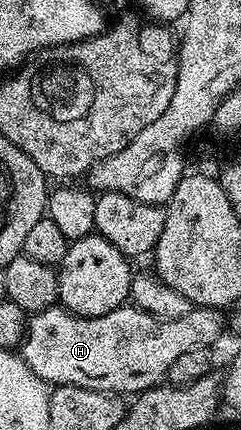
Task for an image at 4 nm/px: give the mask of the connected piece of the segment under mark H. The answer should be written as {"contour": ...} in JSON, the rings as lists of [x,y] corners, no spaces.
{"contour":[[[131,303],[121,305],[115,311],[107,311],[107,315],[80,317],[69,313],[66,309],[54,307],[32,314],[28,318],[25,336],[19,346],[19,356],[39,375],[39,379],[49,382],[50,386],[74,385],[87,387],[100,393],[118,395],[136,395],[166,380],[171,363],[192,349],[213,347],[221,337],[222,310],[195,307],[187,311],[180,319],[159,321],[155,315],[147,315],[147,311],[139,311]]]}

